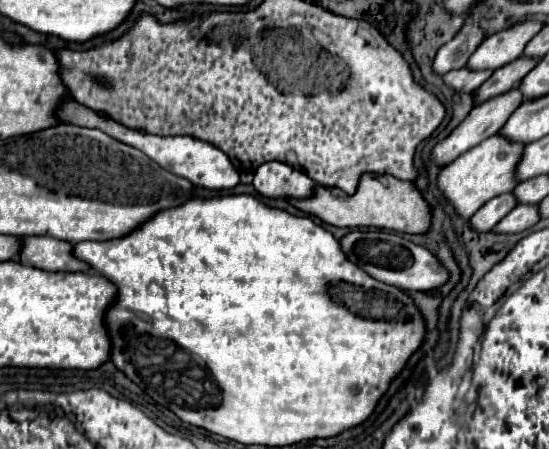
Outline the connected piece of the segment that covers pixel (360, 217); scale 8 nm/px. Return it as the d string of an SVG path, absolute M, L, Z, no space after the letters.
M364 174L354 196L346 196L346 192L338 188L318 188L318 196L314 196L314 200L294 200L294 206L338 228L374 226L406 234L426 234L432 224L432 208L422 198L418 188L412 182L384 174Z

